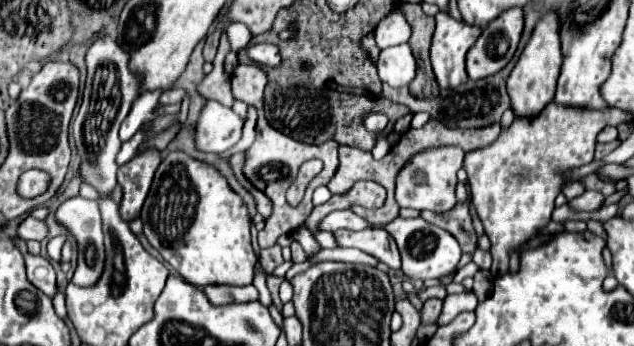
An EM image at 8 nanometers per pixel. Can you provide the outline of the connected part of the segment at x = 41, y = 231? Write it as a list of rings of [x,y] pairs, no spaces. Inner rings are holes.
[[[27,216],[27,218],[19,224],[17,232],[19,232],[19,236],[21,236],[23,240],[39,240],[39,242],[41,242],[41,240],[47,236],[47,226],[45,226],[45,222]]]

